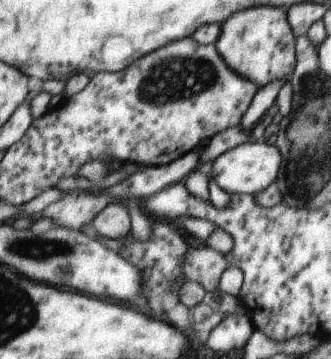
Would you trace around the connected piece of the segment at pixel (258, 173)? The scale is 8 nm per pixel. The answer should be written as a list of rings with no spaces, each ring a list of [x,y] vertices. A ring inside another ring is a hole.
[[[263,140],[237,145],[213,162],[209,179],[214,180],[227,194],[255,196],[275,182],[281,165],[281,153],[275,145],[266,145]]]

